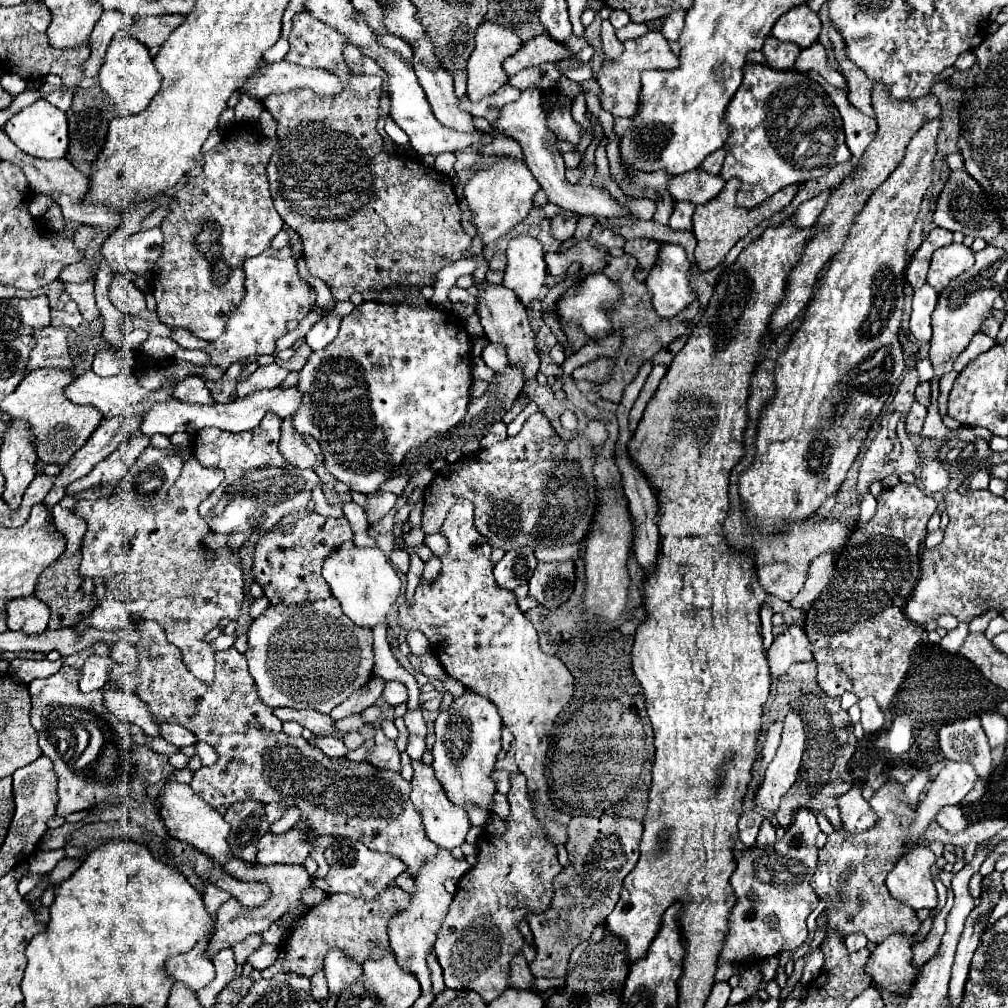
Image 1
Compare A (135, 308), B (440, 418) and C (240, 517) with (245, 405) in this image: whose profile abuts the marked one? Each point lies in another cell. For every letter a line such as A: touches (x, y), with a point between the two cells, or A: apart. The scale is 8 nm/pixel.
A: apart
B: touches (301, 400)
C: touches (240, 431)

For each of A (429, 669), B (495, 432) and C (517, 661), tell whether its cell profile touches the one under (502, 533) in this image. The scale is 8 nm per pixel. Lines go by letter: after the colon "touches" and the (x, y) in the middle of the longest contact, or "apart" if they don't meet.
A: apart
B: touches (493, 444)
C: touches (474, 519)

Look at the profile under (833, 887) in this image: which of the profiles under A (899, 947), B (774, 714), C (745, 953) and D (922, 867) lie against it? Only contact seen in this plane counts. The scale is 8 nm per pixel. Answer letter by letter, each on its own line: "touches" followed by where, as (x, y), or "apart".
A: touches (895, 933)
B: touches (842, 835)
C: touches (813, 874)
D: touches (889, 892)

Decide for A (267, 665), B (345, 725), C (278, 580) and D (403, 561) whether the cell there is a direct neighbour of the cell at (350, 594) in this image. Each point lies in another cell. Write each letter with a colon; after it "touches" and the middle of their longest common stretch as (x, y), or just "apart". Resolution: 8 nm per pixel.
A: touches (347, 615)
B: apart
C: touches (322, 567)
D: touches (392, 564)

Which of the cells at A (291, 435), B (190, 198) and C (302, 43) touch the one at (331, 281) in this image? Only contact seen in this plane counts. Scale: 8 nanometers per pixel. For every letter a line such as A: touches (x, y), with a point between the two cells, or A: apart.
A: apart
B: touches (269, 184)
C: touches (335, 62)

